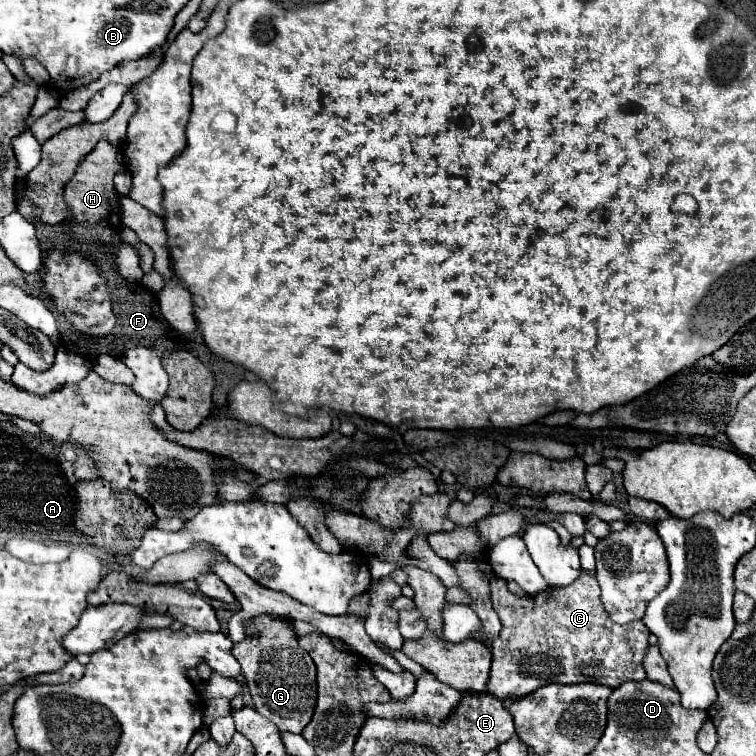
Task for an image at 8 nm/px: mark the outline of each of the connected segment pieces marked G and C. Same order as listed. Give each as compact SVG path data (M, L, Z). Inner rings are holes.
M256 616L256 626L264 632L260 638L248 638L234 644L232 654L242 666L256 712L272 720L278 730L300 734L310 722L316 706L316 666L310 654L298 646L290 620L282 616Z
M582 572L572 584L566 588L548 588L536 596L524 594L516 596L506 588L506 582L490 580L492 602L494 610L500 616L502 632L492 642L492 672L488 680L488 692L500 700L518 700L544 684L580 684L580 682L594 682L608 688L616 688L626 680L640 682L646 678L642 668L642 660L648 648L648 630L644 628L642 620L628 622L626 626L610 622L602 602L600 602L600 588L590 572Z

